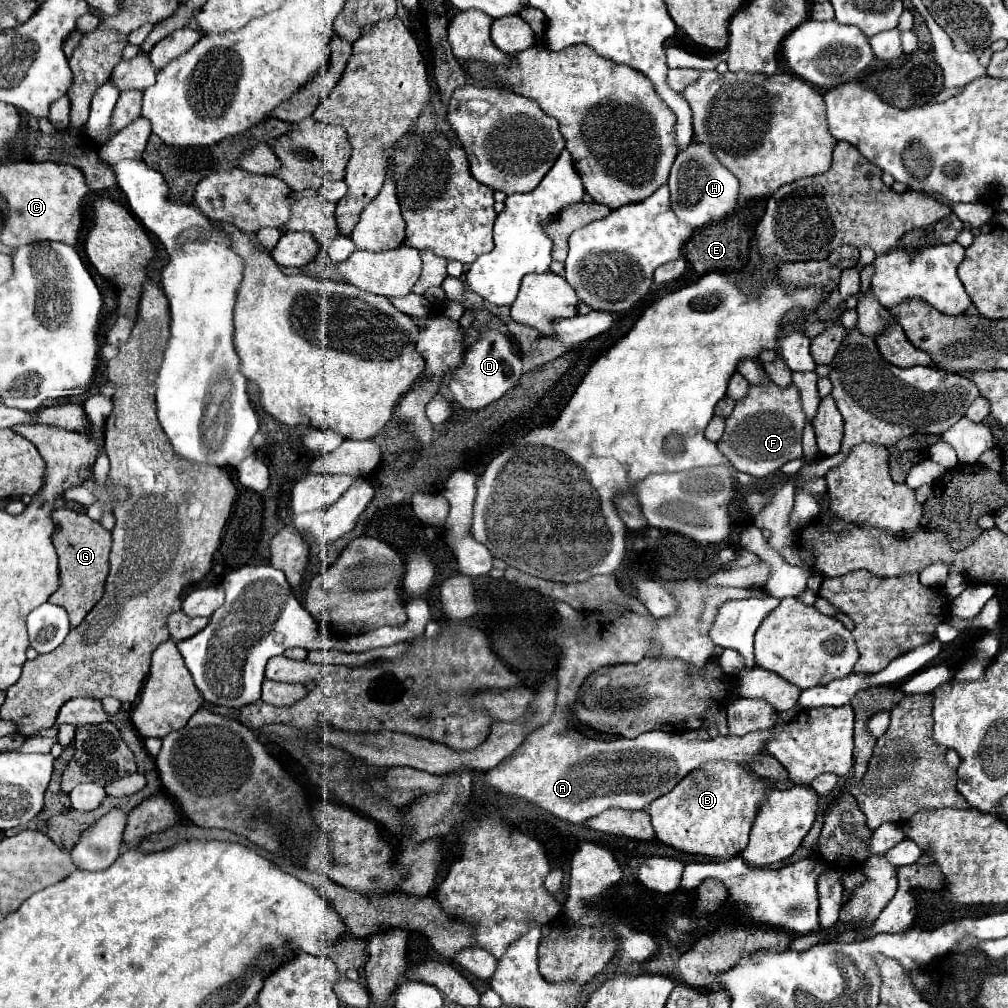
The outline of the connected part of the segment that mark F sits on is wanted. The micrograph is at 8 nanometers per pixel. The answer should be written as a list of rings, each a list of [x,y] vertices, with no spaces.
[[[769,375],[757,385],[749,385],[745,399],[735,403],[733,413],[725,421],[725,433],[719,439],[719,451],[731,461],[731,465],[753,477],[767,477],[775,473],[787,461],[799,459],[801,451],[801,433],[805,427],[805,413],[801,407],[801,393],[791,383],[789,387],[777,387]]]

